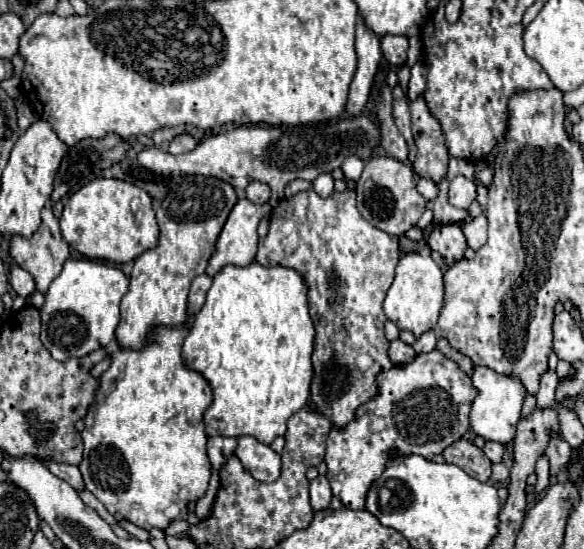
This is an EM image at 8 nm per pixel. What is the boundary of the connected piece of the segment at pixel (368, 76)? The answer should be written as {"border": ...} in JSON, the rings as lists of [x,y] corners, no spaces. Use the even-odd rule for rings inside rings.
{"border":[[[359,19],[357,23],[355,49],[359,57],[359,67],[357,67],[357,73],[349,91],[349,101],[347,101],[349,115],[359,115],[365,109],[365,103],[369,99],[369,91],[371,91],[371,85],[375,81],[375,73],[381,61],[379,37],[365,25],[363,19]]]}

